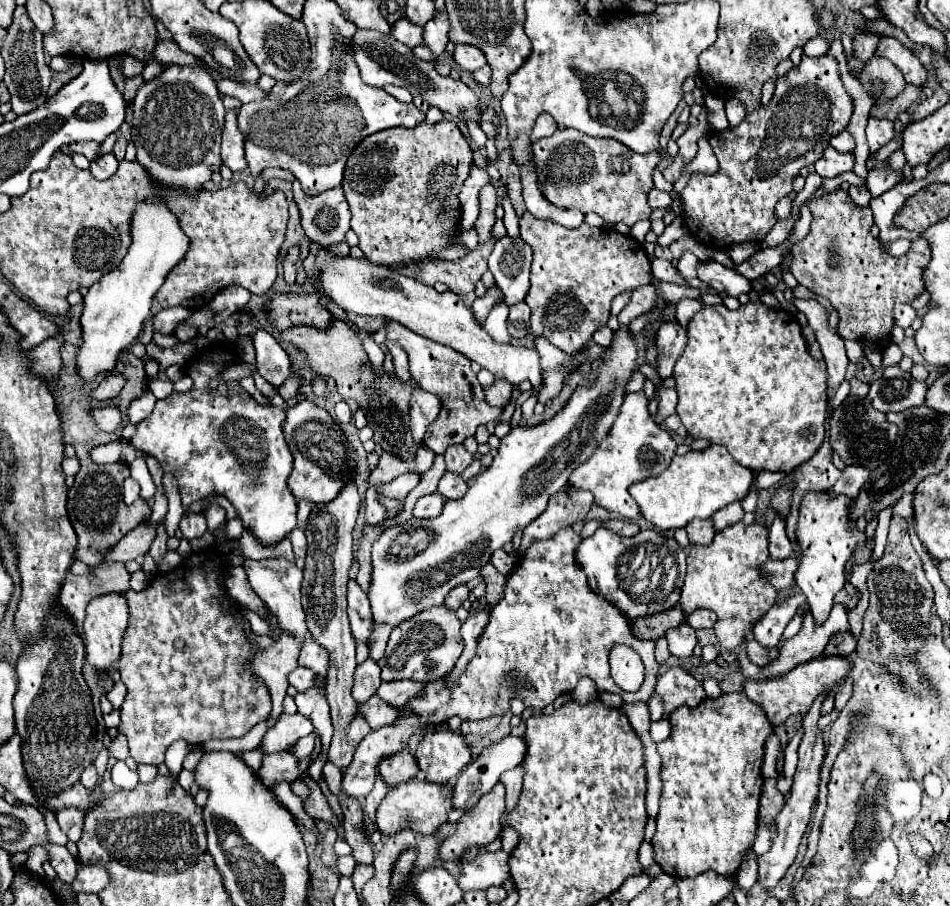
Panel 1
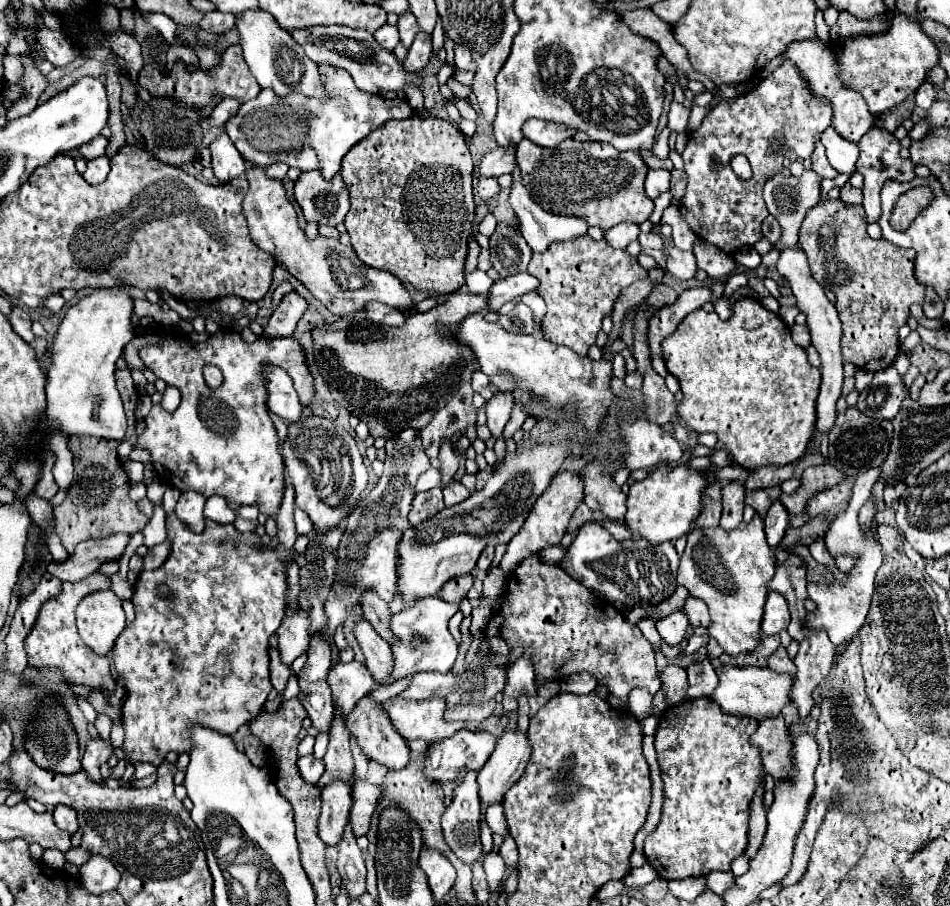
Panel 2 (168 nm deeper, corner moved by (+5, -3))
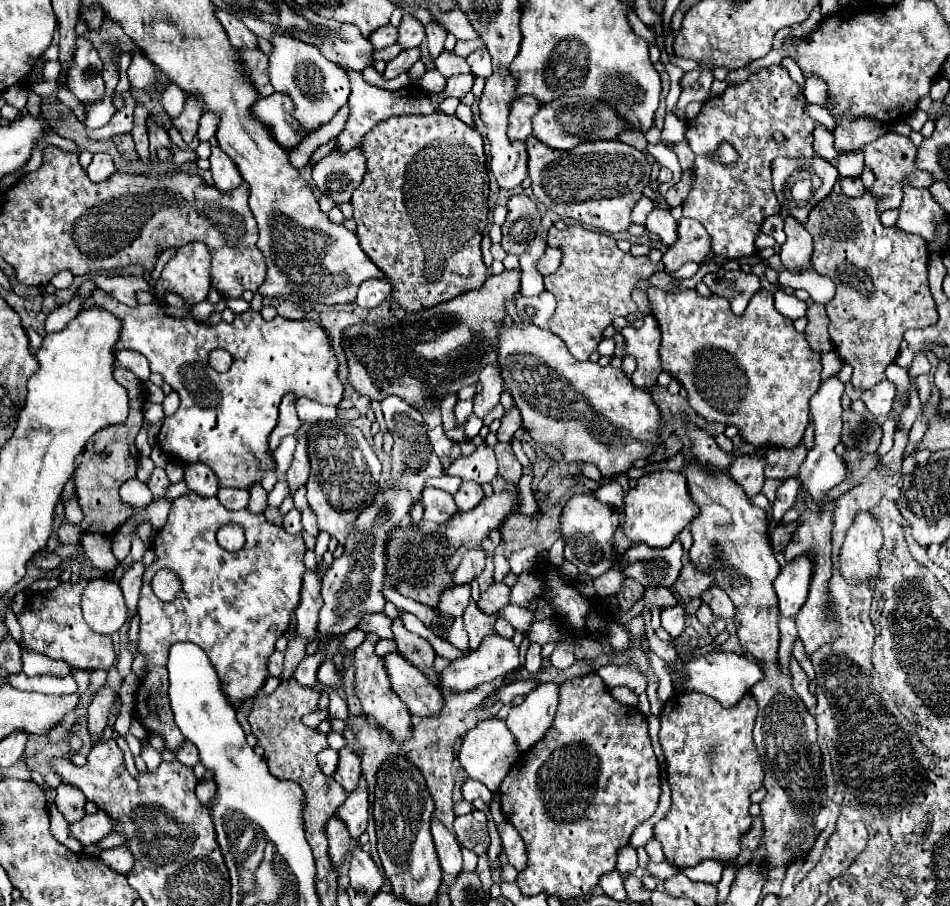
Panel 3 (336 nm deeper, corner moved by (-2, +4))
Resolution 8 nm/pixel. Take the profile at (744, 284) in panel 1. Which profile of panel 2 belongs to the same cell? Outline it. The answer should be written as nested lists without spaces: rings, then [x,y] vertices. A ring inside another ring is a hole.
[[[663,245],[663,253],[665,253],[665,261],[667,261],[667,271],[673,273],[679,279],[693,279],[697,265],[695,265],[695,257],[691,251],[681,251],[675,249],[675,245]]]

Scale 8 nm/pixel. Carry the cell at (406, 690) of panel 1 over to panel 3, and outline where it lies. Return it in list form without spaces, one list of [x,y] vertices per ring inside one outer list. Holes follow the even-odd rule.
[[[488,634],[484,636],[482,644],[476,650],[470,650],[468,654],[452,660],[438,678],[438,688],[440,690],[452,690],[452,692],[468,692],[480,684],[492,682],[496,678],[508,676],[512,670],[518,668],[518,648],[512,644],[512,640],[502,638],[500,634]]]

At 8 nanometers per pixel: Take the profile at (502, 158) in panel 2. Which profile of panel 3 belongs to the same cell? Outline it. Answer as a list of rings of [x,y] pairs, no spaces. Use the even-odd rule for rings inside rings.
[[[518,98],[512,102],[508,118],[508,138],[512,142],[524,142],[532,134],[532,116],[540,108],[536,98]]]

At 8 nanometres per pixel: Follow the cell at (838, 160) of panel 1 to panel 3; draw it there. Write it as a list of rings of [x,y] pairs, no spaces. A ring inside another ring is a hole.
[[[816,124],[816,130],[814,130],[814,152],[828,162],[834,162],[838,156],[834,148],[834,134],[822,124]]]

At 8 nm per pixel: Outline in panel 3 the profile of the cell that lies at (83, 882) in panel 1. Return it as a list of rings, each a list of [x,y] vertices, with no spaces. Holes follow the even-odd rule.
[[[118,846],[118,848],[110,848],[110,850],[102,850],[98,856],[110,870],[118,872],[118,874],[128,874],[134,866],[134,858],[128,852],[126,846]]]

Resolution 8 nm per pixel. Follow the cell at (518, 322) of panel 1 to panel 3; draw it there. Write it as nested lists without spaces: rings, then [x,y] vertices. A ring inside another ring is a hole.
[[[542,292],[540,296],[516,298],[516,314],[522,324],[536,324],[540,328],[548,326],[548,320],[552,318],[556,310],[556,298],[550,292]]]

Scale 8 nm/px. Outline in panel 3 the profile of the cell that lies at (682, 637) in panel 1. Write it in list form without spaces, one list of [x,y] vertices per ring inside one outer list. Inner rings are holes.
[[[682,606],[662,610],[662,628],[672,636],[678,638],[686,626],[686,610]]]

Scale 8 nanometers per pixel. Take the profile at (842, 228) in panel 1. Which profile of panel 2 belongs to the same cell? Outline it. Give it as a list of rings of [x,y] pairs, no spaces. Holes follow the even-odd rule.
[[[827,199],[807,211],[807,217],[803,219],[803,225],[799,231],[799,245],[809,259],[813,279],[819,285],[831,289],[837,297],[835,305],[839,311],[839,319],[843,323],[843,339],[841,339],[843,361],[849,361],[855,367],[865,371],[881,371],[893,365],[899,353],[897,331],[907,323],[909,307],[913,303],[923,305],[925,287],[915,279],[913,249],[895,247],[885,239],[871,239],[865,227],[867,227],[867,219],[861,205],[853,207],[853,205],[845,205],[841,199],[835,199],[835,201]]]

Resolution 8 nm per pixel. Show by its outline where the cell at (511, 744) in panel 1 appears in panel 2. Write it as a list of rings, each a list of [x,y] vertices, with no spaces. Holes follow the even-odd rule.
[[[467,773],[457,785],[453,803],[441,817],[443,837],[451,851],[471,865],[483,855],[483,845],[479,841],[479,793],[477,793],[477,773]]]

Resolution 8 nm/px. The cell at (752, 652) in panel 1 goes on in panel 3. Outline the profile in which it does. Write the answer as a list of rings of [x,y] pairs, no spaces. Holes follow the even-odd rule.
[[[790,658],[790,674],[792,674],[792,686],[796,690],[796,694],[802,698],[802,702],[806,704],[806,708],[812,708],[816,706],[816,698],[810,694],[808,690],[808,678],[806,678],[806,672],[802,670],[802,666],[798,664],[796,658]]]

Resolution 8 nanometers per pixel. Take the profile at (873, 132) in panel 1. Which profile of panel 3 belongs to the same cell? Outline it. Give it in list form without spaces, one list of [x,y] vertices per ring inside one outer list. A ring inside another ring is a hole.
[[[886,132],[876,142],[870,142],[868,146],[864,146],[862,154],[866,158],[866,166],[872,168],[874,176],[876,176],[876,182],[868,190],[878,200],[878,212],[880,214],[900,206],[900,202],[902,202],[902,182],[906,178],[910,180],[912,186],[918,186],[918,188],[928,188],[934,182],[934,176],[930,172],[916,168],[916,146],[912,144],[912,140],[908,136],[900,136],[896,132]]]

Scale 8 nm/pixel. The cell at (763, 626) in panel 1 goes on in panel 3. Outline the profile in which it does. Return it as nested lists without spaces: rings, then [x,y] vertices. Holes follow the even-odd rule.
[[[800,556],[780,570],[778,578],[774,580],[774,588],[778,594],[780,602],[778,610],[782,618],[794,616],[806,602],[810,572],[812,572],[812,562],[808,556]]]

